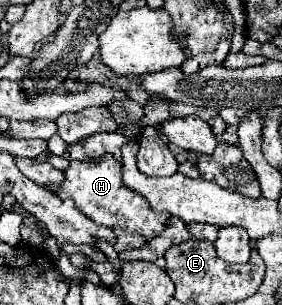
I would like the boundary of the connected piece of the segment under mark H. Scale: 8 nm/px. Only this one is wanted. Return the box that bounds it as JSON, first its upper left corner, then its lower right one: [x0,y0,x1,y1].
[56,154,170,242]

